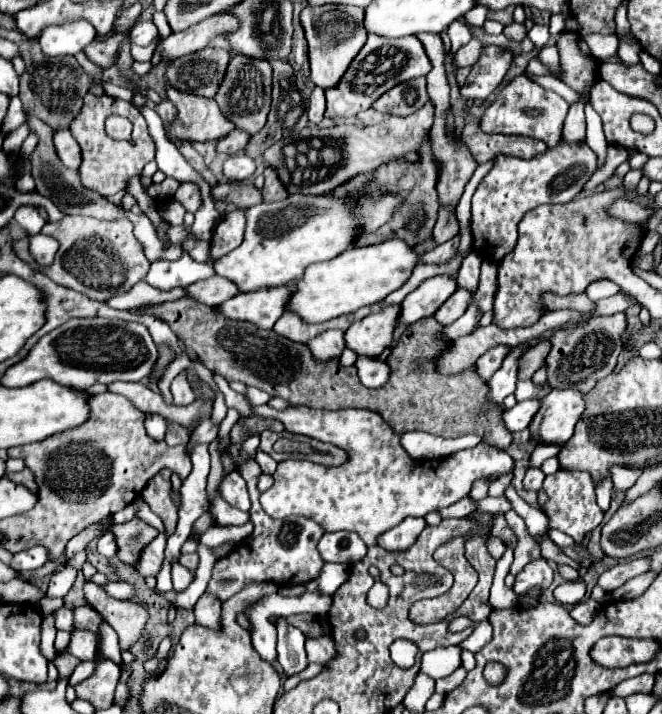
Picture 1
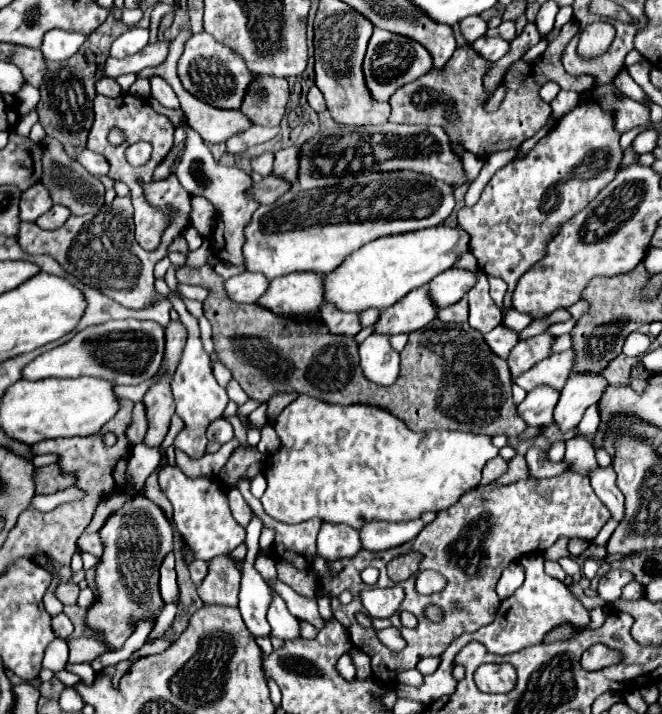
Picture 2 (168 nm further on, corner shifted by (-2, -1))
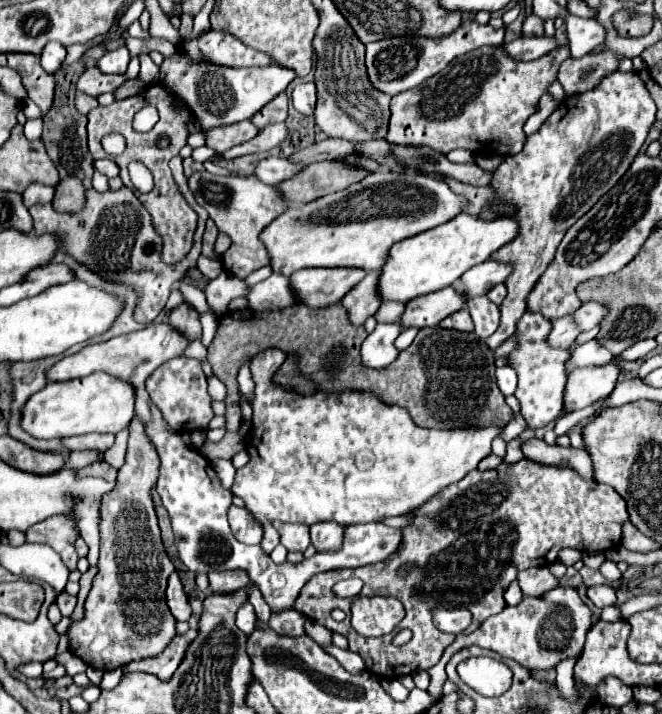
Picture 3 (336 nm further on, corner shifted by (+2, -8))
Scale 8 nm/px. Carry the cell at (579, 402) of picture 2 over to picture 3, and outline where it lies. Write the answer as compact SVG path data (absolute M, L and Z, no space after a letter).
M616 360L604 366L576 368L568 378L564 394L564 410L566 412L580 410L604 396L610 396L614 386L618 384L618 376L620 376L620 366Z

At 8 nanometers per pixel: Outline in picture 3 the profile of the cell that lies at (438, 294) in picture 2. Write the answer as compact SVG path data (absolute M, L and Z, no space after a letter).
M490 260L490 262L482 262L480 266L474 266L472 270L468 270L456 284L456 288L472 298L472 296L480 296L486 294L492 286L504 282L510 274L512 274L514 266L510 262L498 262L498 260Z

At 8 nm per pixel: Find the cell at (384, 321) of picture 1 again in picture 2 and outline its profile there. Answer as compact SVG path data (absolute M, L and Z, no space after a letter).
M418 287L394 303L392 307L380 313L380 319L374 325L374 333L378 335L400 335L412 333L420 327L428 325L436 317L436 307L428 299L428 287Z

